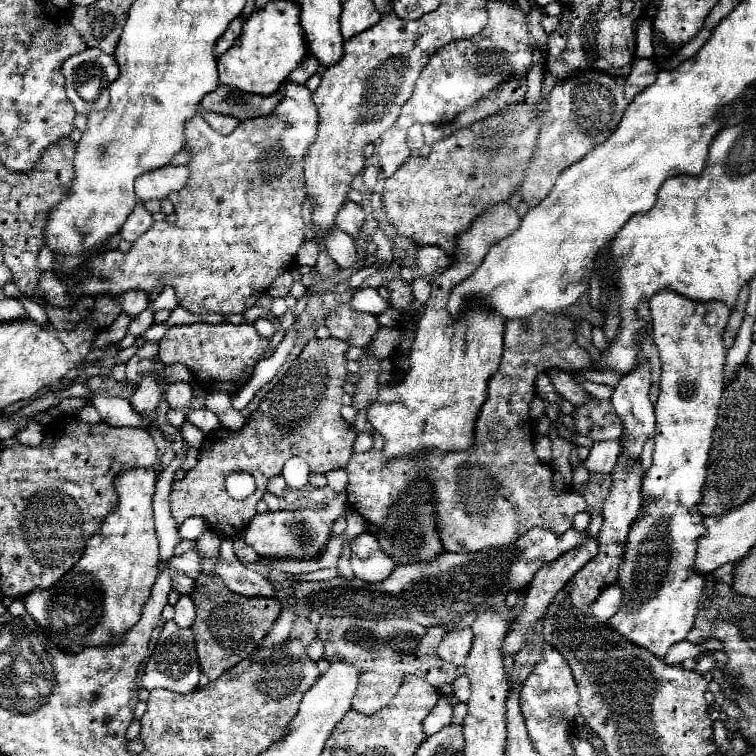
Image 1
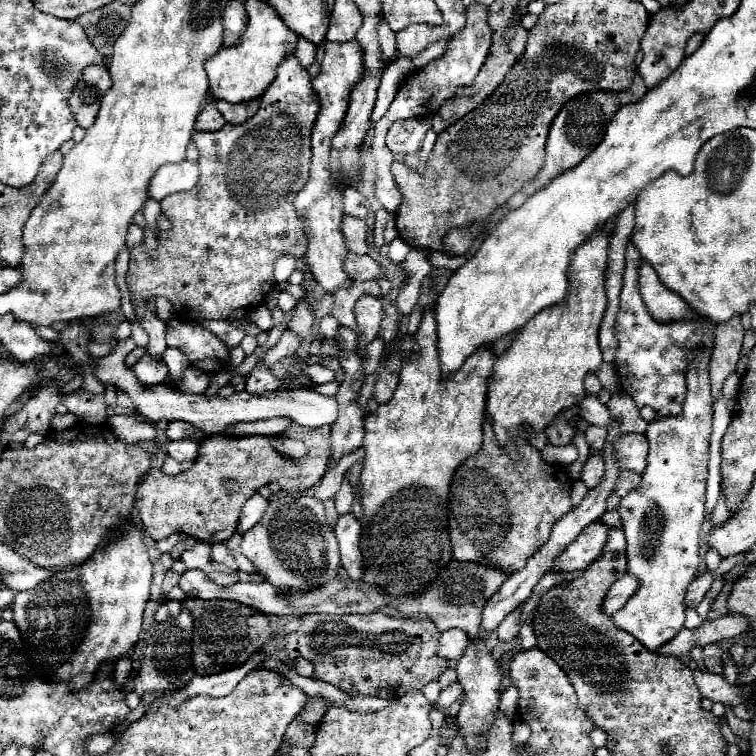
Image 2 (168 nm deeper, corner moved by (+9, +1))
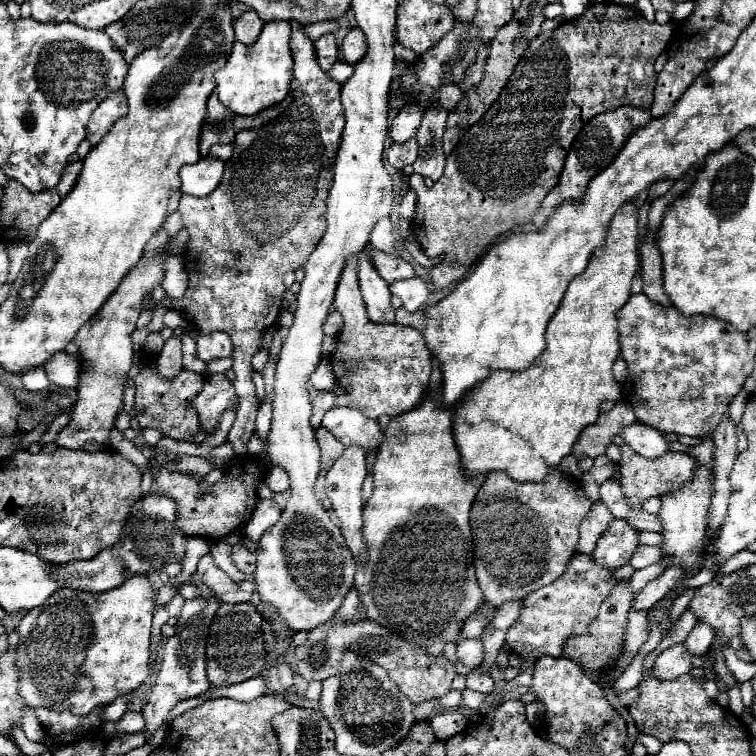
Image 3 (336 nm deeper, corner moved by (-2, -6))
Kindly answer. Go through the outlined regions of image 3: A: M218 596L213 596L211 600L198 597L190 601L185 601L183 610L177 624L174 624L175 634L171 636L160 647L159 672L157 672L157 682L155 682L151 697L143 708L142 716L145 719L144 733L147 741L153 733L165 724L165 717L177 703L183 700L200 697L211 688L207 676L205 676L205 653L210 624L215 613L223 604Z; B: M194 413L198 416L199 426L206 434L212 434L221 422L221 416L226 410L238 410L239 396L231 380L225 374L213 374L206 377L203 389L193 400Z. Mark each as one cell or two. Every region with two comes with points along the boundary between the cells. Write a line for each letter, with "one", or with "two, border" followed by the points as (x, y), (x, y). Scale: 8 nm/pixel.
A: one
B: one

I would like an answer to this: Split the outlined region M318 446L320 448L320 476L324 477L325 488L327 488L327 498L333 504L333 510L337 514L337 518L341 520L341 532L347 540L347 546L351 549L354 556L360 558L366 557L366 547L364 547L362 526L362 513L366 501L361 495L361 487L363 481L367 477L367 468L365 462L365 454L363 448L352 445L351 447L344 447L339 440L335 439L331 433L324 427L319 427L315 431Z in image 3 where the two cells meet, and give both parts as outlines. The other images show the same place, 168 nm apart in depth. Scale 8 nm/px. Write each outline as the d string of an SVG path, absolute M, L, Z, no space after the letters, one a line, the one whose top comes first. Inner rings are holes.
M322 426L316 429L315 435L320 448L320 476L325 477L328 468L331 468L335 460L341 456L341 453L345 451L345 447Z
M356 445L345 447L345 451L335 460L331 468L328 468L328 472L324 477L327 498L333 504L333 510L335 510L337 518L341 520L341 532L343 532L343 536L347 540L347 546L351 549L352 555L360 558L366 557L366 547L364 547L362 535L364 522L362 513L366 501L361 498L361 487L363 486L363 481L366 479L365 477L368 475L365 466L365 454L366 452L364 452L363 448L356 447Z

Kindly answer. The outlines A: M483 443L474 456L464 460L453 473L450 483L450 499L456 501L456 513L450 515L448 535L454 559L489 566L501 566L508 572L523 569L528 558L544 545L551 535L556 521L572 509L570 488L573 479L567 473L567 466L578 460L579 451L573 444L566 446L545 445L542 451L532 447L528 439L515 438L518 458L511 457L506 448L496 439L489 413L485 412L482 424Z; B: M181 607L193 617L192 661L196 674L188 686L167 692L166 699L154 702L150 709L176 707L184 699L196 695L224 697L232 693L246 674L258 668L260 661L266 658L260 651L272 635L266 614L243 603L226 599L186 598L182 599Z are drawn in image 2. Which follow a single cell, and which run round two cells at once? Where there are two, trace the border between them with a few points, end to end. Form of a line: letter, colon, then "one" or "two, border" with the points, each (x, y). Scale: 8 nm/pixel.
A: two, border (539, 451), (539, 454), (548, 462), (560, 463), (565, 467)
B: two, border (259, 651), (257, 650), (244, 662), (220, 672), (206, 675), (196, 673)

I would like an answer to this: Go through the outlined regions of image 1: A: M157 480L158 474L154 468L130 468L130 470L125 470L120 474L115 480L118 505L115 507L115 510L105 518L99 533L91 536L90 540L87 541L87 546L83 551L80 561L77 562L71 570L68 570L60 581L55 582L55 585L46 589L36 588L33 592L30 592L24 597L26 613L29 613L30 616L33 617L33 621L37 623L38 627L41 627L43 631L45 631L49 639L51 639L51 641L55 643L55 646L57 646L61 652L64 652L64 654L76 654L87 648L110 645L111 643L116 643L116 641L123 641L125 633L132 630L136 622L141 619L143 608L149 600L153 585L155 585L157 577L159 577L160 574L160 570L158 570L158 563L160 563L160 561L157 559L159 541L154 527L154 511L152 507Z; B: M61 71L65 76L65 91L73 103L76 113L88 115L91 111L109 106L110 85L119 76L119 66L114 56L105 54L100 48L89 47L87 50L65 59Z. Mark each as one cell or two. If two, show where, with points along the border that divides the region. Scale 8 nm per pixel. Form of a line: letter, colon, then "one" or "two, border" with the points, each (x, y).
A: one
B: one

